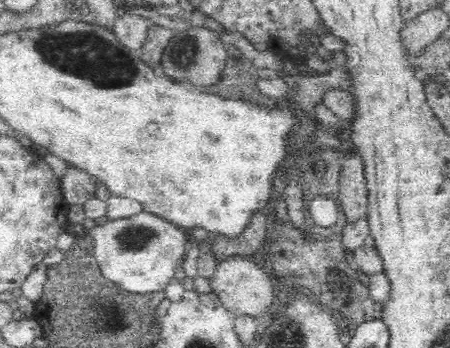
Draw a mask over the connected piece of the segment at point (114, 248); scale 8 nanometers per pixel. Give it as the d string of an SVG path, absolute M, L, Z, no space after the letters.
M146 211L129 218L120 218L103 226L87 230L94 243L93 255L101 273L124 290L136 294L156 292L161 294L165 286L174 279L176 268L182 265L186 254L188 231Z

